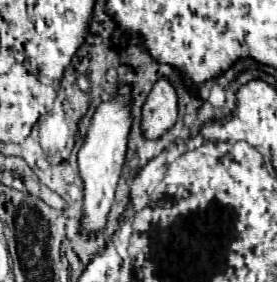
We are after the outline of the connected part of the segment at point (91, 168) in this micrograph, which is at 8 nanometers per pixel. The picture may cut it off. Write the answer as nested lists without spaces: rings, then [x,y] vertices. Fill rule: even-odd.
[[[121,85],[119,95],[113,101],[105,101],[97,107],[87,139],[79,151],[79,175],[85,183],[85,199],[83,199],[83,217],[81,217],[81,233],[83,235],[97,235],[105,229],[107,217],[113,205],[115,187],[123,169],[125,149],[127,149],[127,135],[131,127],[131,113],[129,113],[129,87]]]

